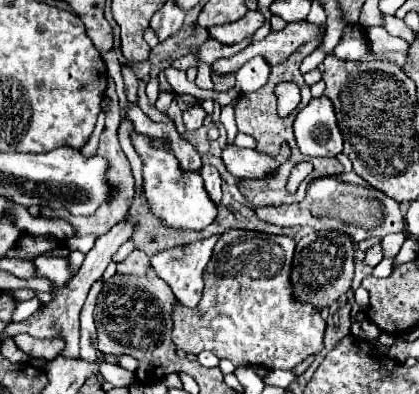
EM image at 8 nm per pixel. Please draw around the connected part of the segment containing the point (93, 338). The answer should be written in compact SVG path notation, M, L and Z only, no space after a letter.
M101 278L91 286L89 296L85 300L85 306L83 306L83 312L81 312L81 358L83 360L97 360L97 354L99 354L93 310L97 304L97 296L103 290L103 284L105 284L105 280Z

